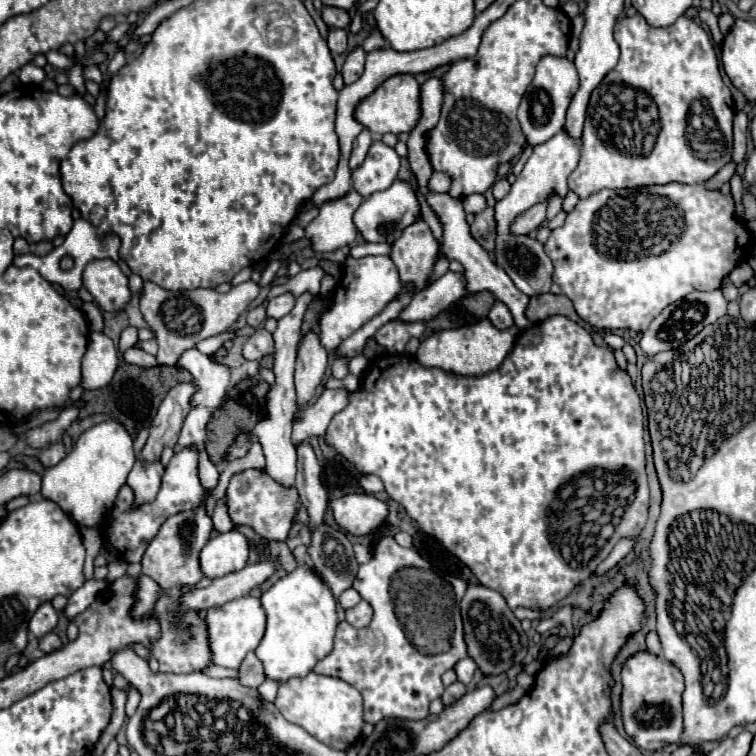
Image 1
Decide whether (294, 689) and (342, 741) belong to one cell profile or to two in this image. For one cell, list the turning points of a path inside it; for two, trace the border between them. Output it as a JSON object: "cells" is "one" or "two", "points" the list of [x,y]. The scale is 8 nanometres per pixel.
{"cells":"one","points":[[296,688]]}

